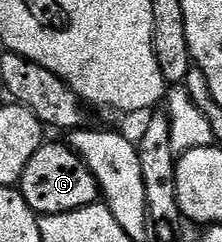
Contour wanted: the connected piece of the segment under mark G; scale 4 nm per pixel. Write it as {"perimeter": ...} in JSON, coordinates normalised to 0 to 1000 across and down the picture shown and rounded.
{"perimeter":[[[194,587],[144,665],[126,665],[126,698],[108,698],[90,785],[108,831],[126,831],[126,847],[176,897],[360,868],[369,855],[414,851],[450,822],[432,731],[414,731],[383,665],[293,587]]]}

